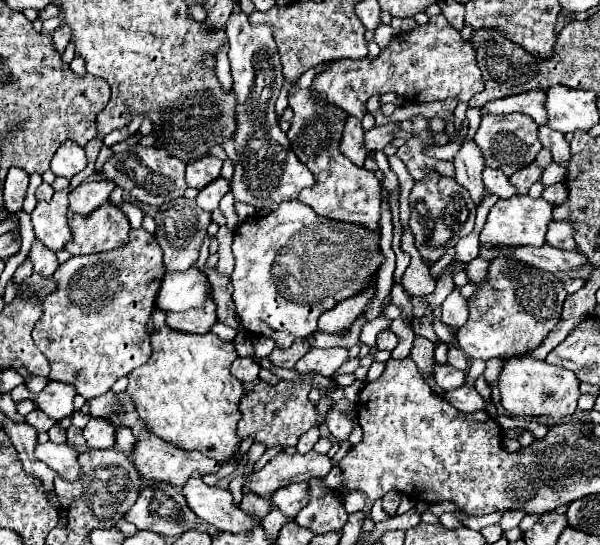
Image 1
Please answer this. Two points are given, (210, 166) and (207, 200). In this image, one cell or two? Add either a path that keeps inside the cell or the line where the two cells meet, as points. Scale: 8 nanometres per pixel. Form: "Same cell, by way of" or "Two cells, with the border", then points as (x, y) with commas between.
Two cells, with the border (200, 191), (202, 190), (202, 188), (205, 188), (206, 186), (208, 186), (208, 184), (211, 184), (214, 180), (220, 179), (221, 177)

